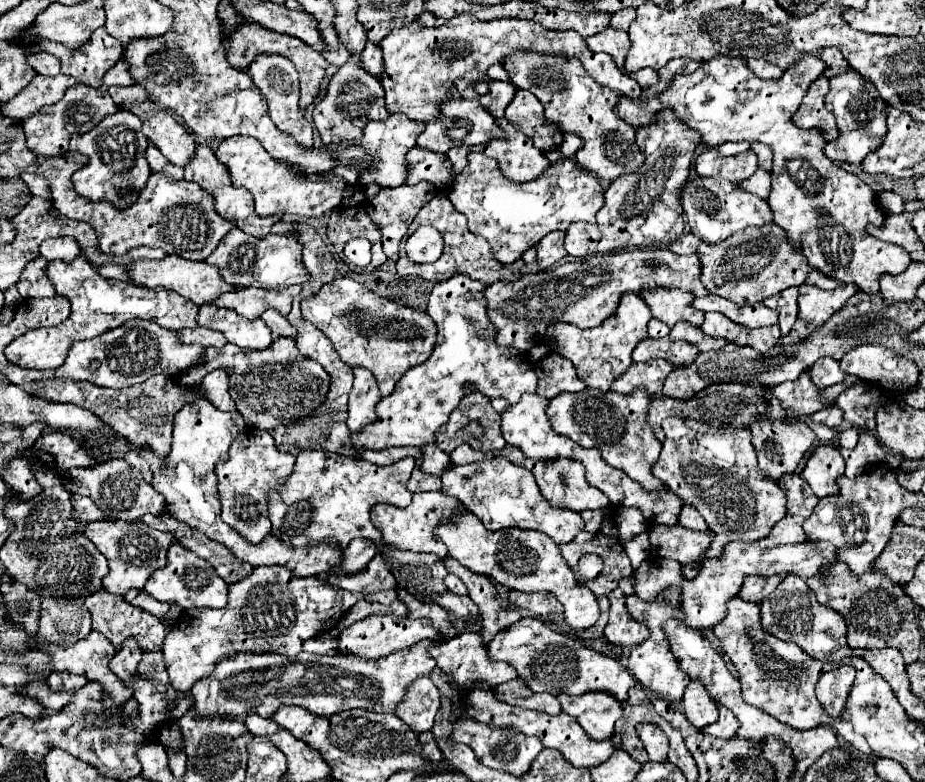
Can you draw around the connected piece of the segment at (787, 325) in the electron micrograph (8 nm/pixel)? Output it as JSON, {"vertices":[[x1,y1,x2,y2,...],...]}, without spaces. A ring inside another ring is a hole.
{"vertices":[[789,287,763,301,765,307,779,313,779,327,781,327,783,335,787,335,791,331,791,327,797,319,797,295,799,295,799,287]]}

